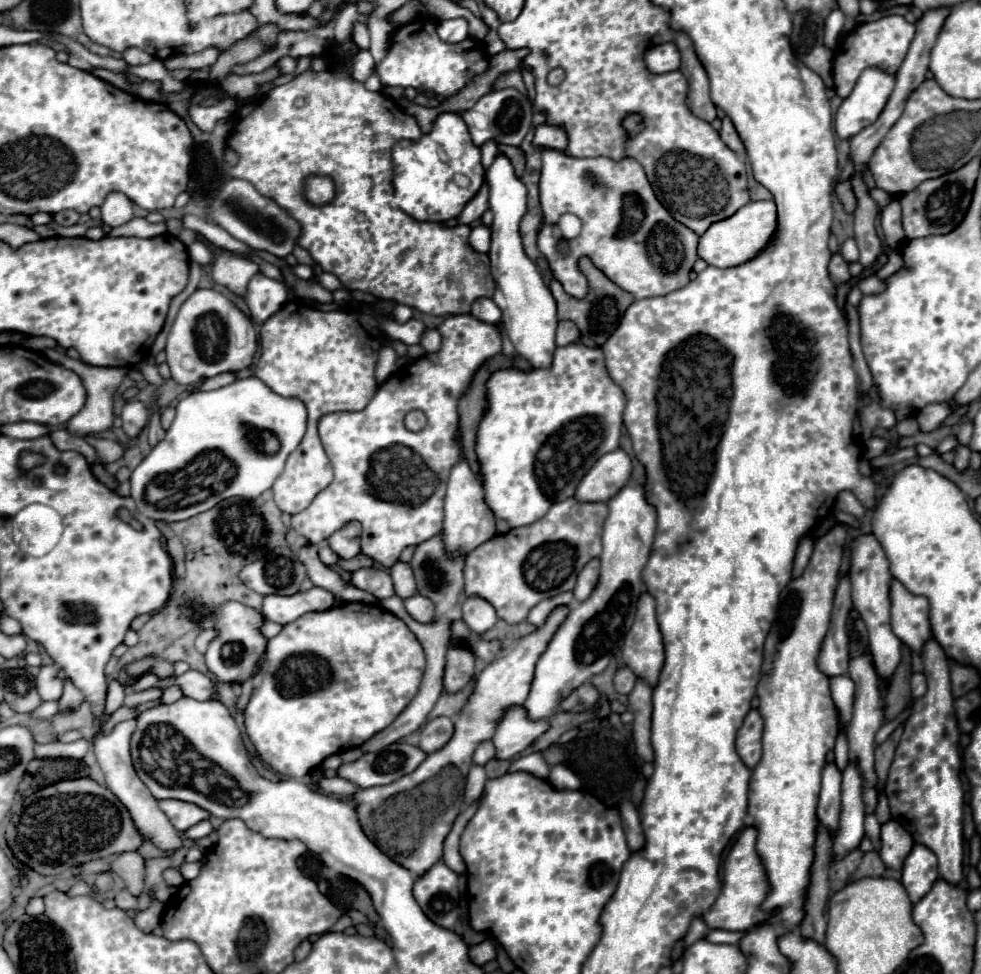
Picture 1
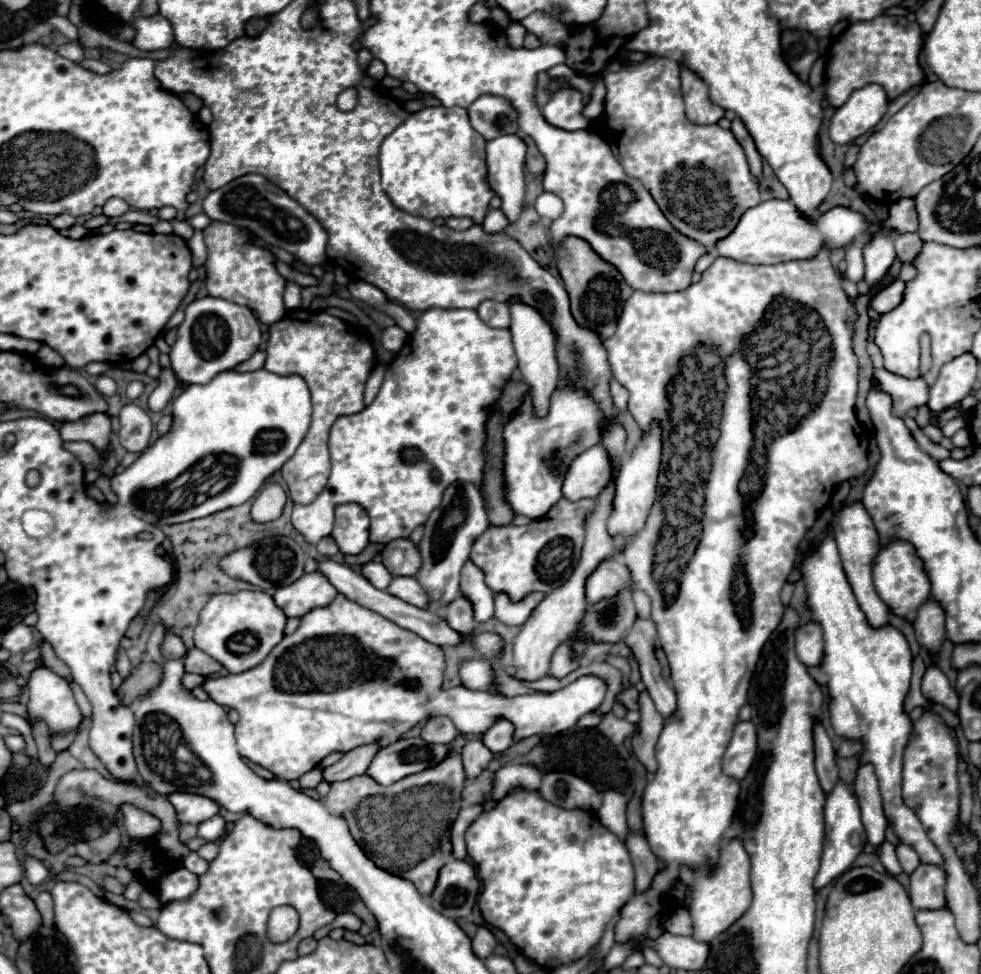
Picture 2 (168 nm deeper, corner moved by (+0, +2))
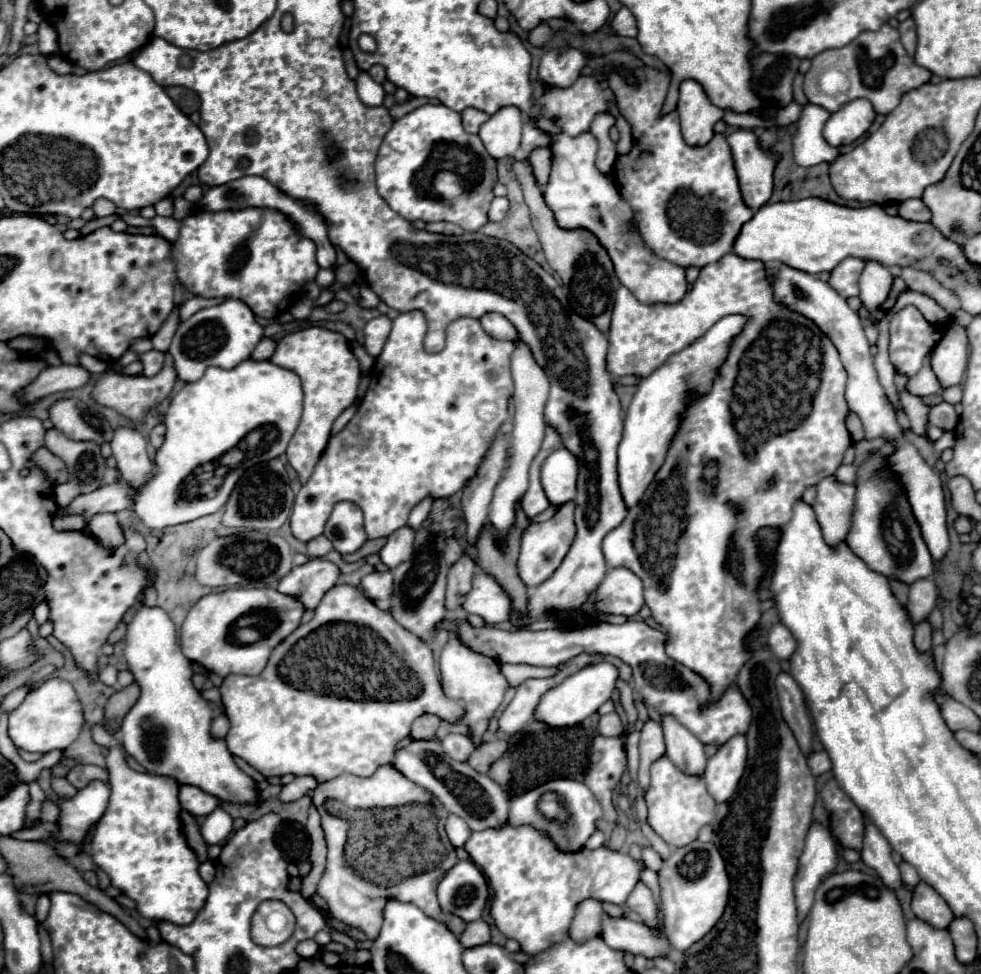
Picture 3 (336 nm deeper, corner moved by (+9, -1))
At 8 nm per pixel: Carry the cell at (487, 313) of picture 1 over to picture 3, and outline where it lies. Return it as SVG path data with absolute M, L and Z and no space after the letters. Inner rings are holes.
M497 313L483 315L481 317L481 325L485 327L487 335L491 335L493 339L501 339L501 341L515 341L515 339L519 339L519 331L503 315L497 315Z

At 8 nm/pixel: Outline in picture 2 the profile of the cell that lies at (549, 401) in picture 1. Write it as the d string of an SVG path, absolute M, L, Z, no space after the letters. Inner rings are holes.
M568 384L564 388L556 388L556 392L550 398L550 408L548 408L546 416L536 416L532 396L526 394L520 408L510 416L510 420L506 422L506 426L502 430L502 434L504 434L504 456L502 456L502 462L504 462L504 500L514 510L514 514L522 514L532 520L542 518L550 510L550 506L554 506L562 498L562 482L564 482L564 476L568 472L570 462L576 456L580 456L582 452L586 452L588 448L602 444L604 434L610 426L612 424L606 418L606 414L602 412L600 404L584 388L574 388L572 384Z

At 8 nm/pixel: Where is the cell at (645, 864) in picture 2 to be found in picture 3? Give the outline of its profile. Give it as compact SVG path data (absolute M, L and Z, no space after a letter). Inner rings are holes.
M639 883L633 893L629 895L627 899L627 907L639 915L639 919L653 931L661 933L659 929L659 921L657 921L657 901L653 897L653 893L643 885Z

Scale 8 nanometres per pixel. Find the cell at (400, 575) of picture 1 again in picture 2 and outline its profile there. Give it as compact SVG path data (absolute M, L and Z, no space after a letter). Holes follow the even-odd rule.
M394 540L382 550L384 566L392 576L414 576L422 566L420 552L410 540Z

